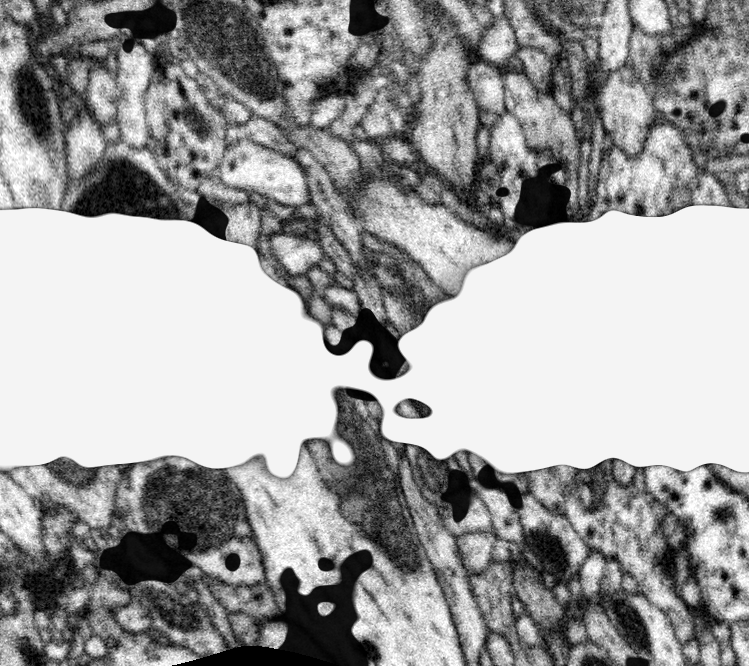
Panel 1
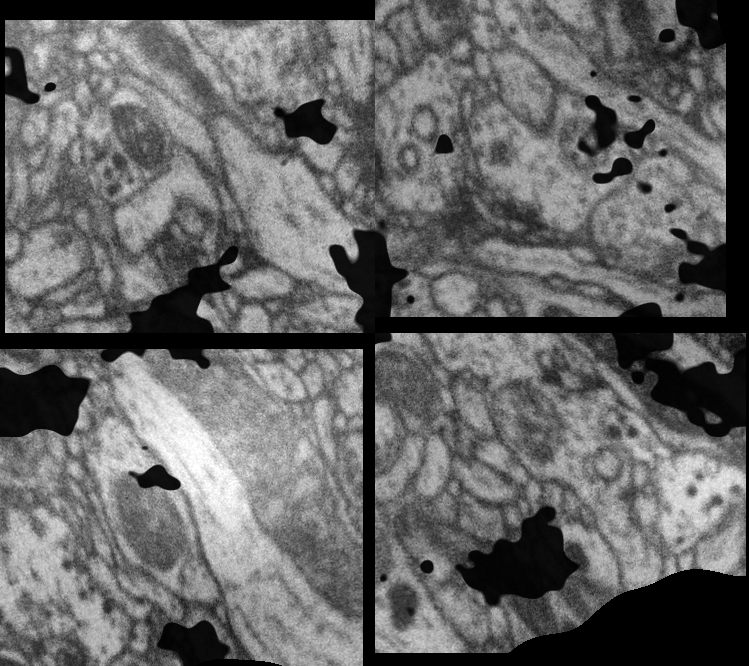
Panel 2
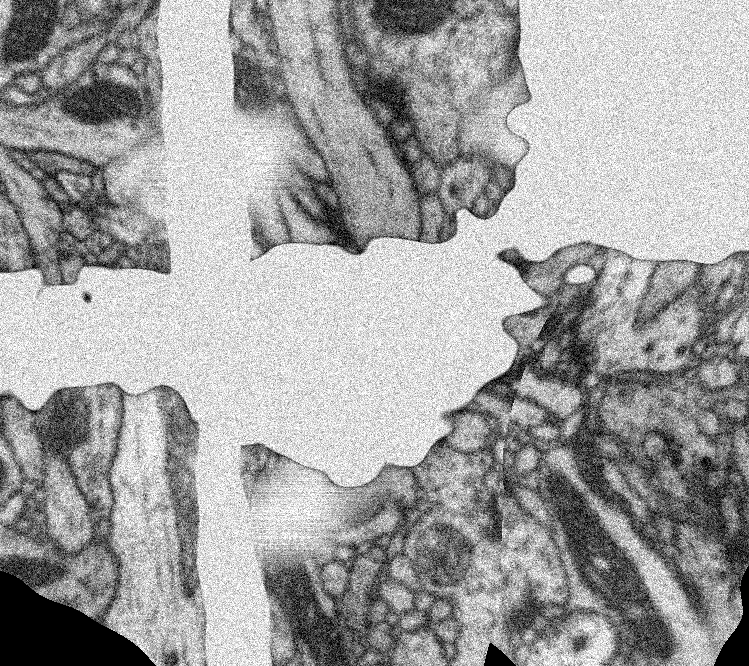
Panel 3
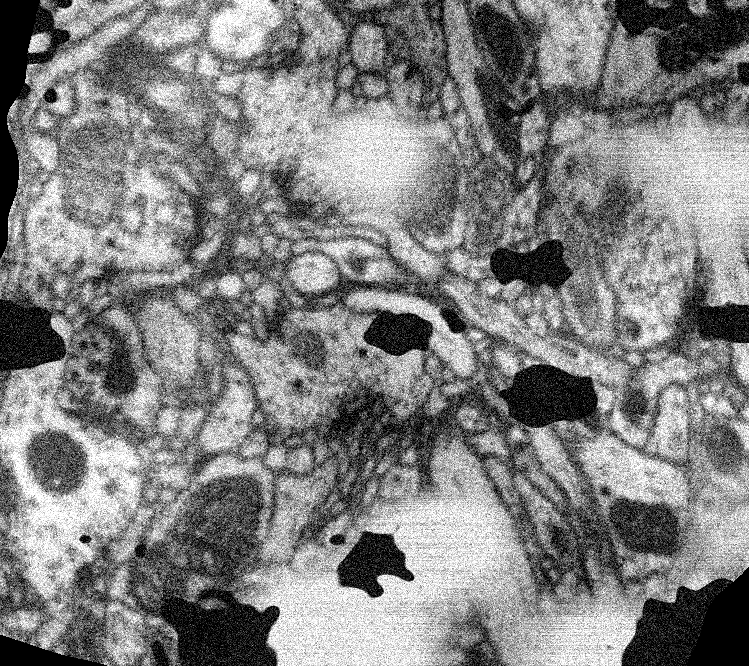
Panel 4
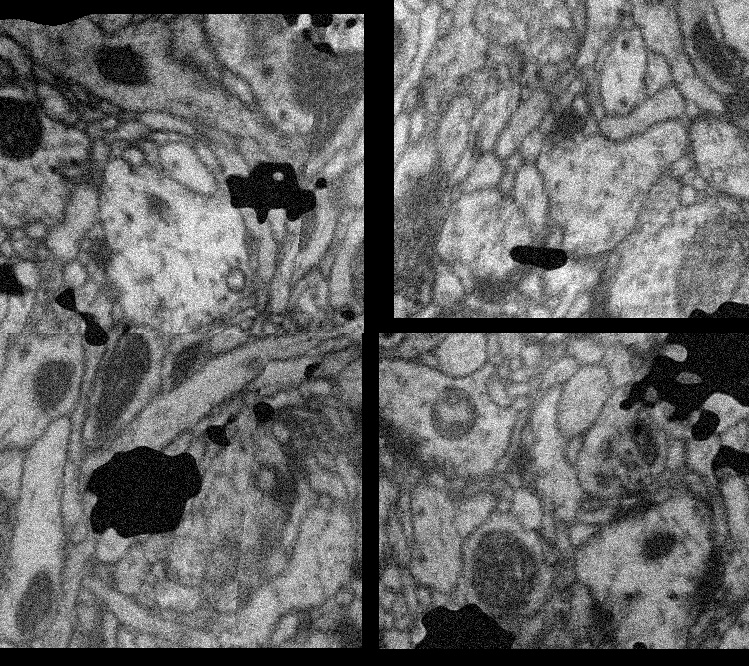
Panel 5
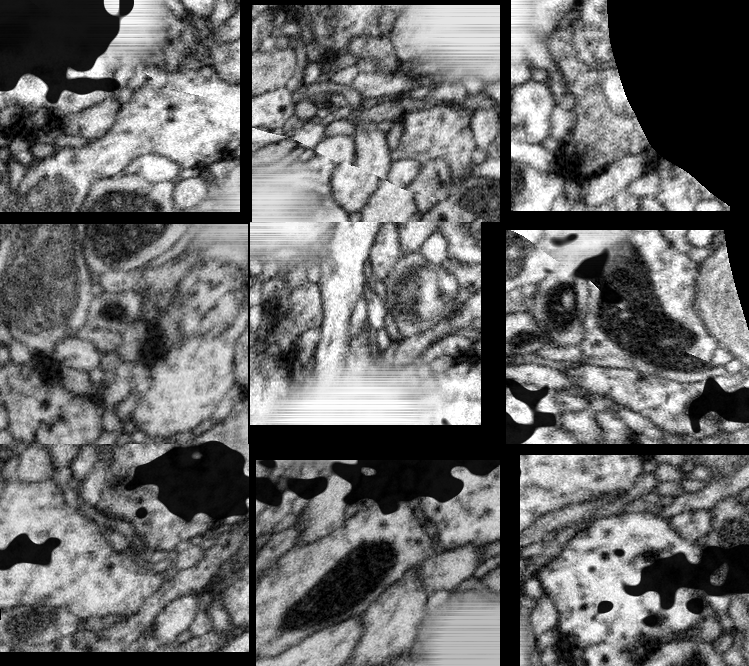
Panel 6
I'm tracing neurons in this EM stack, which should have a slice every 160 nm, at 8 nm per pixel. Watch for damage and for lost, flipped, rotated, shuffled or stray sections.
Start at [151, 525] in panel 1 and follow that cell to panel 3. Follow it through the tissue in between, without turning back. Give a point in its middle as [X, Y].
[87, 428]

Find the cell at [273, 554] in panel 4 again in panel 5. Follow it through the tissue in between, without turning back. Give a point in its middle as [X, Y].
[437, 559]

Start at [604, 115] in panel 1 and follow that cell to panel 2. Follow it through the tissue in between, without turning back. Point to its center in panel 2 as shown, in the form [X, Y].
[527, 91]

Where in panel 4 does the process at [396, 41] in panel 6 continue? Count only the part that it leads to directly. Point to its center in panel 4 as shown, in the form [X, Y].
[287, 125]

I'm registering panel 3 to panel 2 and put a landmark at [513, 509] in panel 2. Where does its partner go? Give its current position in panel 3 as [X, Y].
[376, 612]

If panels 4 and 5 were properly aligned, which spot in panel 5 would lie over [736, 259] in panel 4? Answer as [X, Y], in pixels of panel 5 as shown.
[56, 211]

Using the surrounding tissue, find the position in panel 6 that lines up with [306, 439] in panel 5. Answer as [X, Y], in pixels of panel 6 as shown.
[271, 333]

